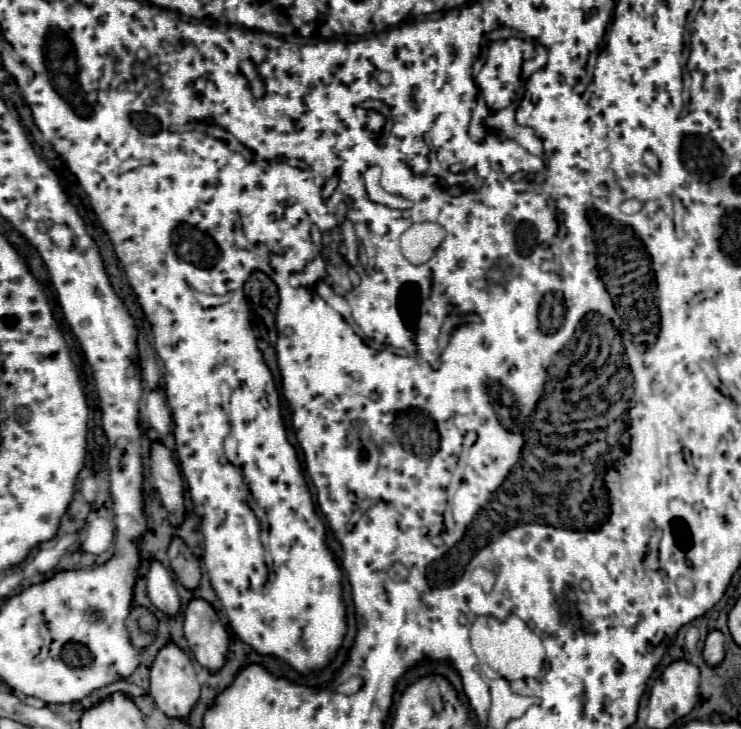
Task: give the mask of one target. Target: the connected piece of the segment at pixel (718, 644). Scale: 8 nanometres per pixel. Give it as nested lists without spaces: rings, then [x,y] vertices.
[[[712,631],[706,637],[702,655],[704,655],[704,661],[708,667],[718,667],[724,661],[724,635],[720,631]]]

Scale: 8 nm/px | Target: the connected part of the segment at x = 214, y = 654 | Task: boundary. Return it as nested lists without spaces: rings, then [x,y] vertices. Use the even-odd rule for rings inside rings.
[[[192,599],[184,611],[184,635],[194,659],[216,673],[226,663],[228,633],[212,605],[204,599]]]

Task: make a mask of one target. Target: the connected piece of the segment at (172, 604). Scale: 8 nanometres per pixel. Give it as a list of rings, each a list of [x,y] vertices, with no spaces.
[[[154,561],[150,565],[148,597],[168,617],[174,617],[180,611],[180,597],[178,597],[176,585],[174,585],[174,579],[164,569],[164,565],[158,561]]]

